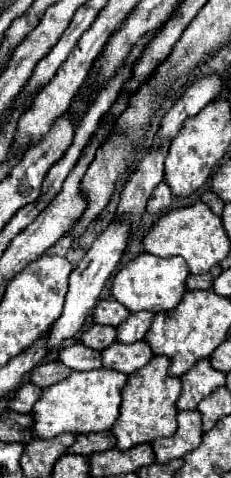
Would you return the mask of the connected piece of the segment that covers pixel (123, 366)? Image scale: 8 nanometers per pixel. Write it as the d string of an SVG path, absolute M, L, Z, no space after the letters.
M140 340L134 344L114 342L112 346L104 348L100 352L100 356L102 356L102 368L116 370L122 374L132 374L152 358L152 352L150 352L148 344L144 344L144 340Z

